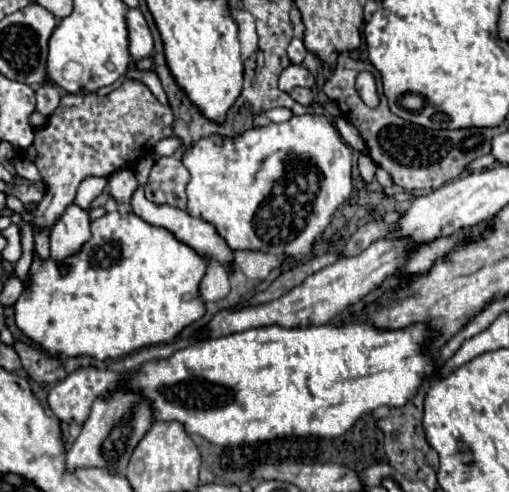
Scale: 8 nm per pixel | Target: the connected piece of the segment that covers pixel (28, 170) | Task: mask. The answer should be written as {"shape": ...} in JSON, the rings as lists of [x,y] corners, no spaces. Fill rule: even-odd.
{"shape":[[[20,158],[16,162],[16,172],[18,172],[18,176],[22,176],[26,180],[42,180],[42,176],[40,176],[38,168],[34,166],[34,162],[30,162],[26,158]]]}

